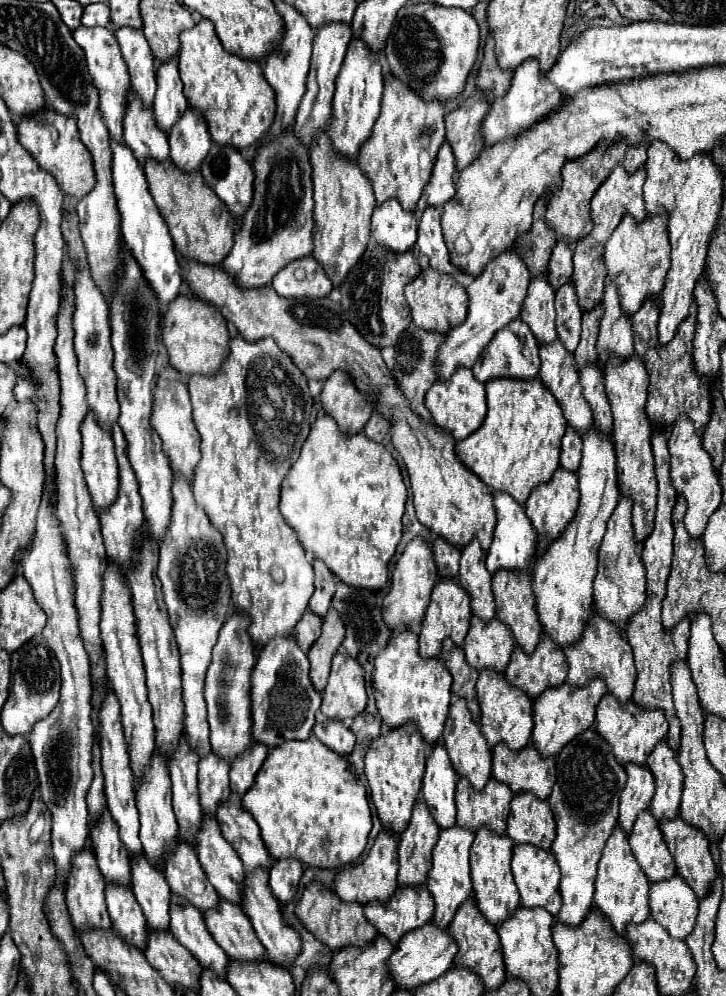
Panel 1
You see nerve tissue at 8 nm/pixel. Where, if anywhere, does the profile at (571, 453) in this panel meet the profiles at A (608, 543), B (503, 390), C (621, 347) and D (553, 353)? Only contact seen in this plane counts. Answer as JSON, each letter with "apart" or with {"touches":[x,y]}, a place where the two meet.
{"A":"apart","B":{"touches":[560,445]},"C":"apart","D":{"touches":[575,428]}}

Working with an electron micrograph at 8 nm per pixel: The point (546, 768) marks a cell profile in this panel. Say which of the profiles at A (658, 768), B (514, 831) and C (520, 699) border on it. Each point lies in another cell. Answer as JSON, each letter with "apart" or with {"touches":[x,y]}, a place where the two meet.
{"A":"apart","B":{"touches":[532,794]},"C":{"touches":[511,748]}}

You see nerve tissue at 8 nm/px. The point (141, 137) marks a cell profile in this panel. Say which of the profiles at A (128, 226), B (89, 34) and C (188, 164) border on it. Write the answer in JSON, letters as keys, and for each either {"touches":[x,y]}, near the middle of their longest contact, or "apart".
{"A":{"touches":[134,155]},"B":{"touches":[124,116]},"C":{"touches":[168,146]}}

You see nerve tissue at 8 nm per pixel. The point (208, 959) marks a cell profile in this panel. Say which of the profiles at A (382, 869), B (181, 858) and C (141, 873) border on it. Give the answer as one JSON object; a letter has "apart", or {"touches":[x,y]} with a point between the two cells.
{"A":"apart","B":{"touches":[189,903]},"C":{"touches":[169,914]}}

